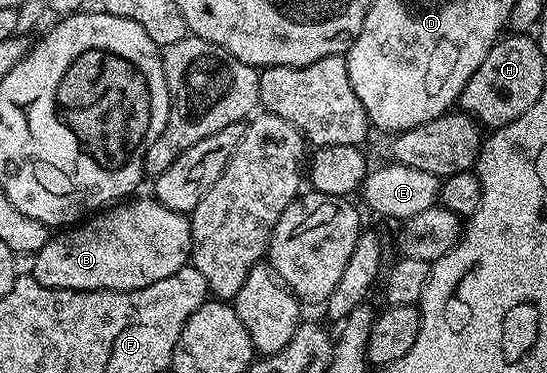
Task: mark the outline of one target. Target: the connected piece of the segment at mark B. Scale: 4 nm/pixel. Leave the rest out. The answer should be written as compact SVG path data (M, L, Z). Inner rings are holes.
M134 197L132 200L110 205L72 228L54 233L47 244L39 248L36 254L37 266L32 277L39 284L56 290L138 290L147 288L147 284L155 284L155 280L163 280L166 276L179 272L179 268L187 265L191 258L189 218L167 208L156 197L148 197Z

